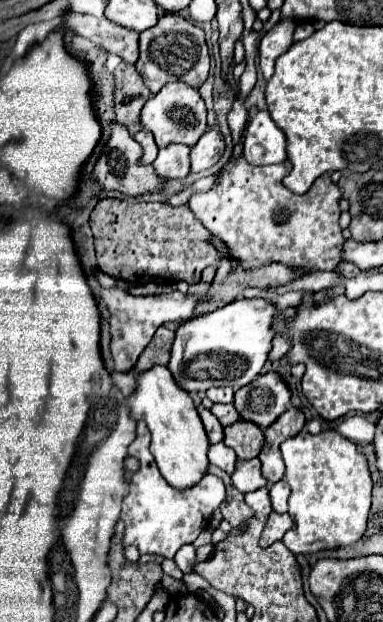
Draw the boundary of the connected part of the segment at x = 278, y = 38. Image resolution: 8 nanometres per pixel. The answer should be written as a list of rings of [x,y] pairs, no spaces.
[[[283,20],[279,24],[275,24],[263,38],[261,38],[261,46],[259,46],[259,58],[261,58],[261,72],[267,78],[273,76],[275,72],[275,60],[285,54],[291,44],[293,44],[293,30],[295,30],[295,22],[293,20]]]

